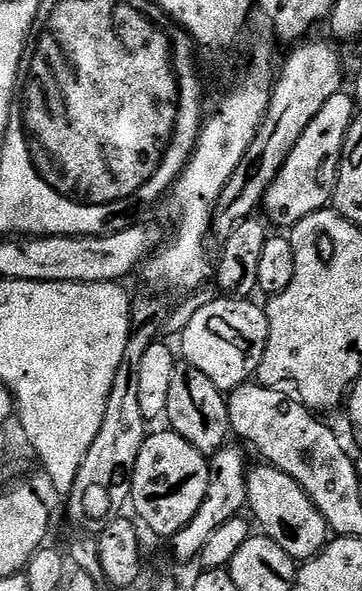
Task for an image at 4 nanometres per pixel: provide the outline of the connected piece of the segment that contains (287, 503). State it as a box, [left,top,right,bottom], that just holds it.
[247,465,330,560]

